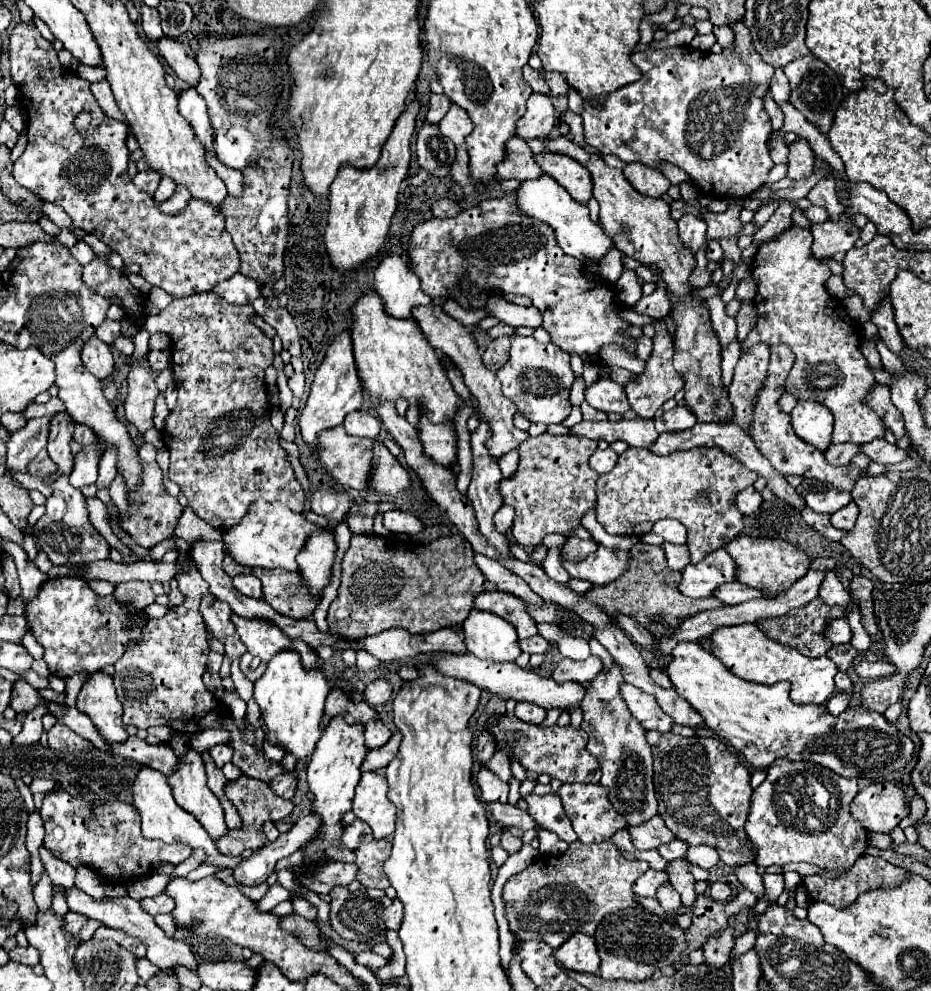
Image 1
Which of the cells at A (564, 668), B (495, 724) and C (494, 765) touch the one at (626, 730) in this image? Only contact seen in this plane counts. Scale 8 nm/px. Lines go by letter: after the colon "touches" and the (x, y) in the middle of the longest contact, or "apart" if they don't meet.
A: touches (596, 674)
B: touches (592, 754)
C: apart

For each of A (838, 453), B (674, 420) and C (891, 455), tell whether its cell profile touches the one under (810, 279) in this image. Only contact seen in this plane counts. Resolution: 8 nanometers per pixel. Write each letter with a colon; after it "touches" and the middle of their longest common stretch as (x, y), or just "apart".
A: touches (846, 442)
B: apart
C: touches (873, 440)

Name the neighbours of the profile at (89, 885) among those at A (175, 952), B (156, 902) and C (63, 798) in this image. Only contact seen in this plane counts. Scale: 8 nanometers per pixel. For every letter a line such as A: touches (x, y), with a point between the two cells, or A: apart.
A: touches (87, 893)
B: apart
C: touches (91, 868)

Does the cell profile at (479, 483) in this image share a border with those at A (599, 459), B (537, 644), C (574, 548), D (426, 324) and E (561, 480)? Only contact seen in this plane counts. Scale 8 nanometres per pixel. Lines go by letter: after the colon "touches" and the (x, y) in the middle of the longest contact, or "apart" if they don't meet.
A: apart
B: apart
C: apart
D: touches (490, 438)
E: touches (497, 490)

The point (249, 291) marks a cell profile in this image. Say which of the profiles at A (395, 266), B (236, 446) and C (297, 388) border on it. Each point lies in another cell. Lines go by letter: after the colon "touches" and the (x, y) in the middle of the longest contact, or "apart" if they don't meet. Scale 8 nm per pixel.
A: apart
B: touches (227, 301)
C: apart

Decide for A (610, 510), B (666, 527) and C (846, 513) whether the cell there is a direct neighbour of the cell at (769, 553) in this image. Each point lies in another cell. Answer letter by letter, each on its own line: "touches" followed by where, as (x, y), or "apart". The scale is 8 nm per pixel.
A: touches (731, 540)
B: apart
C: apart

